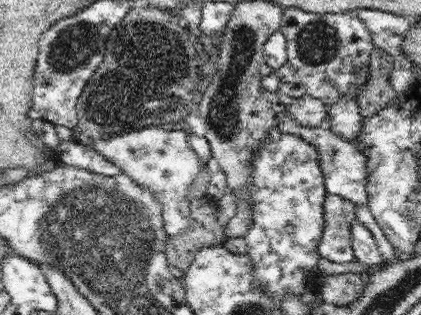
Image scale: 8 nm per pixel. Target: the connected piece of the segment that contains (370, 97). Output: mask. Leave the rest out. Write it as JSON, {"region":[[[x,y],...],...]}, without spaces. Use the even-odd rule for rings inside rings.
{"region":[[[372,49],[369,76],[364,89],[356,95],[359,113],[363,117],[373,116],[393,102],[395,90],[391,86],[389,74],[393,70],[394,58],[383,49]]]}

